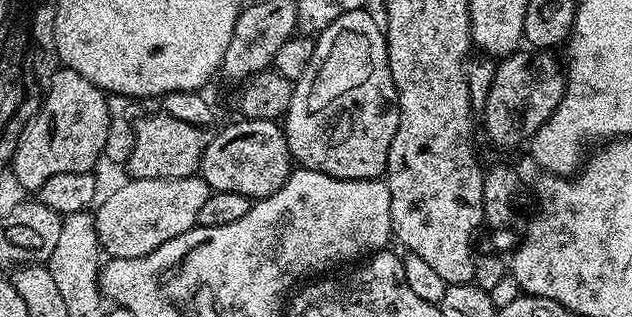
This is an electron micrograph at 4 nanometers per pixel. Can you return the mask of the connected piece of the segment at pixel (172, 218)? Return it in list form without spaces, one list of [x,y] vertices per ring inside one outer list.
[[[198,174],[180,179],[132,179],[111,191],[94,208],[99,246],[111,259],[132,259],[153,253],[165,241],[181,237],[197,224],[197,213],[213,194]]]

